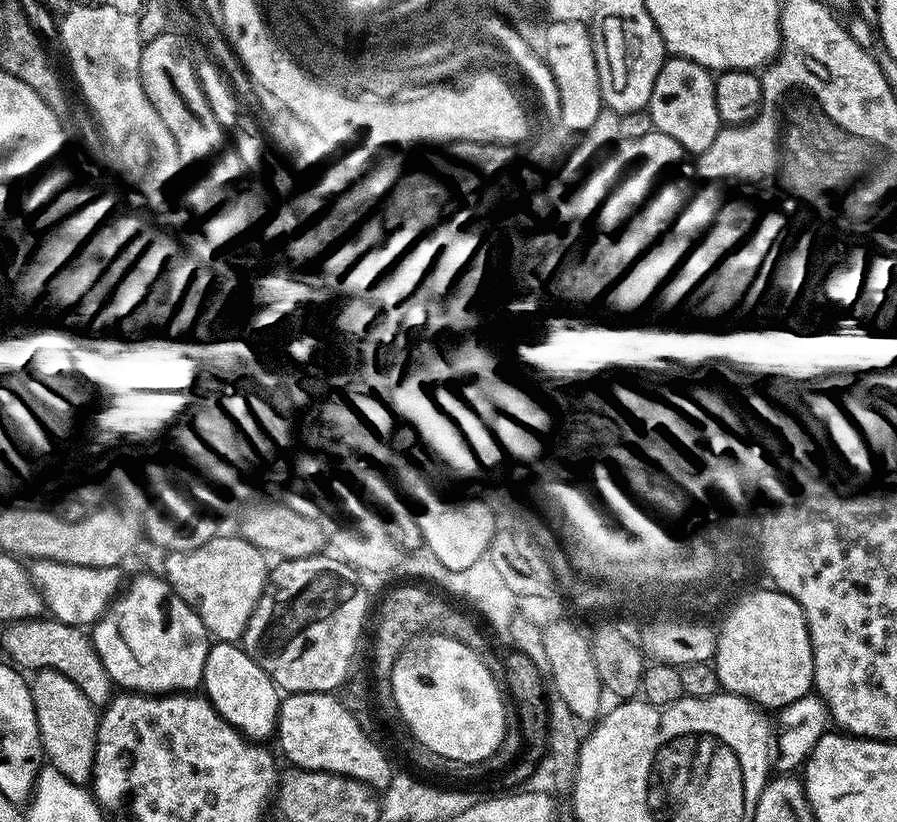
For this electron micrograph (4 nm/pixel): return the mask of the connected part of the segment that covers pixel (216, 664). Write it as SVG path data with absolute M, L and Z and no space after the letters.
M216 642L209 647L202 692L241 736L247 736L253 742L264 742L268 735L271 737L275 733L282 693L266 670L262 670L239 643Z

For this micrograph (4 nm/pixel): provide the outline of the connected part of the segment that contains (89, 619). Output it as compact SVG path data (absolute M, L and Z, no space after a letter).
M33 560L30 564L30 575L36 589L44 595L47 611L55 619L67 624L91 626L103 618L122 592L119 567L91 568L90 566L74 566L53 560Z

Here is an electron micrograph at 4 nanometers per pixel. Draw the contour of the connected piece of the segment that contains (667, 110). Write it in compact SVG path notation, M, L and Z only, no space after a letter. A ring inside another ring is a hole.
M665 59L662 70L658 70L658 78L646 109L652 115L653 129L674 138L674 142L684 147L685 153L705 152L722 127L718 106L714 102L715 85L713 73L698 62Z

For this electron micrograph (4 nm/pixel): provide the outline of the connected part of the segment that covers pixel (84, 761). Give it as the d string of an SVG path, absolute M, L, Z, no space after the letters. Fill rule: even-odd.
M52 669L39 670L31 679L32 701L38 718L40 746L49 767L75 784L84 786L92 779L97 752L97 707L64 674Z

